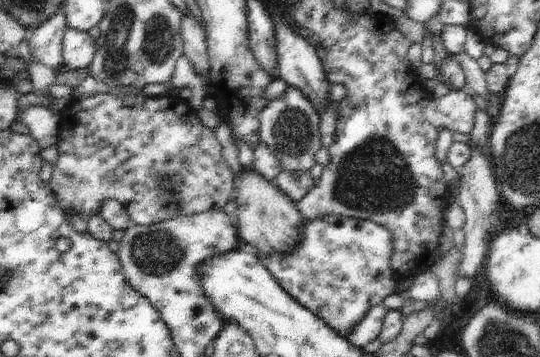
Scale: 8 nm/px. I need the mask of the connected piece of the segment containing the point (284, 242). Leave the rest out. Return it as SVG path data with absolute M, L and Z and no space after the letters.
M242 168L238 196L234 202L238 204L234 222L238 228L240 244L250 244L252 248L258 248L260 256L268 256L270 252L288 252L298 242L304 218L292 198L288 198L274 182L262 178L254 170Z

